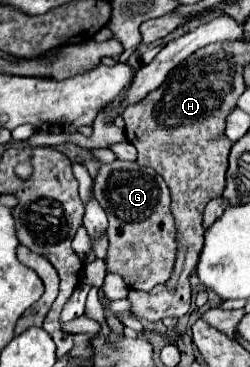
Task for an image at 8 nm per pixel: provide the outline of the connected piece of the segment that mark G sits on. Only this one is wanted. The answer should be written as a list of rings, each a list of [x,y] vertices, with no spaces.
[[[114,160],[110,164],[102,164],[96,178],[94,178],[94,194],[100,202],[100,206],[108,214],[108,252],[106,252],[106,272],[120,274],[130,288],[150,292],[156,284],[162,284],[170,278],[172,266],[174,266],[174,218],[170,212],[170,192],[162,176],[154,172],[154,168],[140,166],[138,162],[126,162],[126,160]]]

